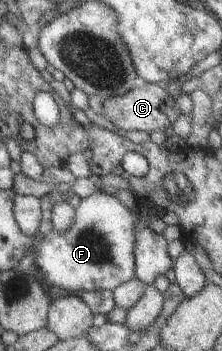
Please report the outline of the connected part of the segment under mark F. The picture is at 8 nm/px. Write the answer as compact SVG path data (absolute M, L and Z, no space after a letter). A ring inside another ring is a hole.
M99 190L83 197L75 207L74 219L70 227L62 233L55 232L53 228L46 233L43 241L38 243L32 266L38 271L40 278L45 278L47 283L64 289L66 293L78 294L82 292L98 292L103 289L113 290L121 283L133 277L134 272L134 242L135 229L140 225L138 213L124 206L115 197Z

